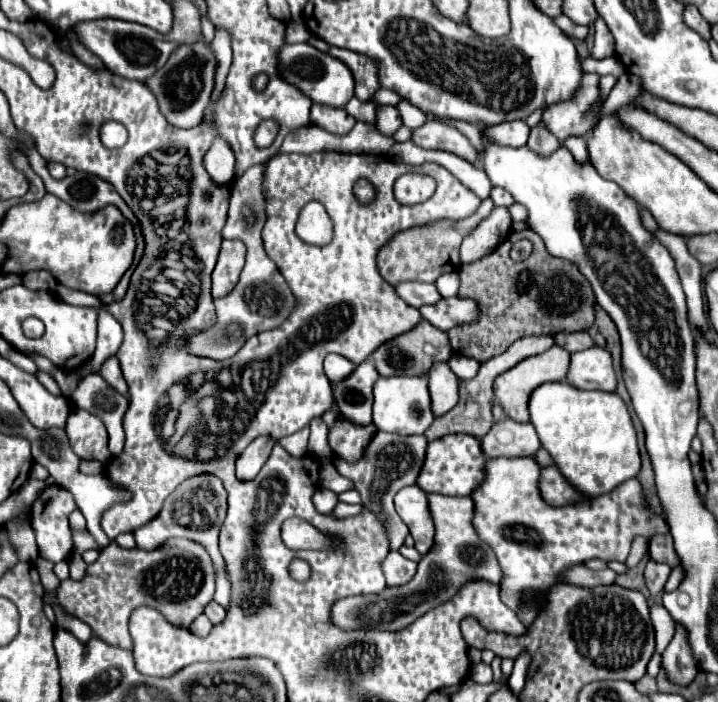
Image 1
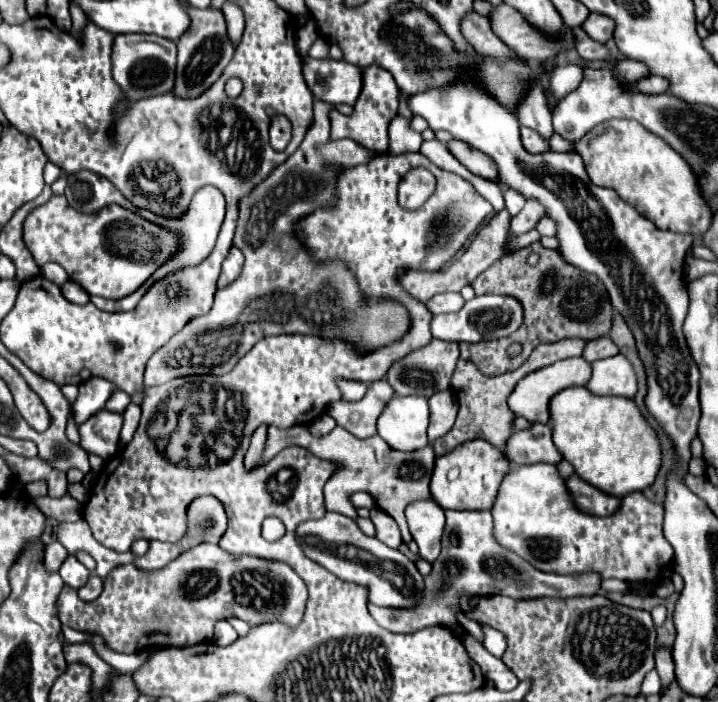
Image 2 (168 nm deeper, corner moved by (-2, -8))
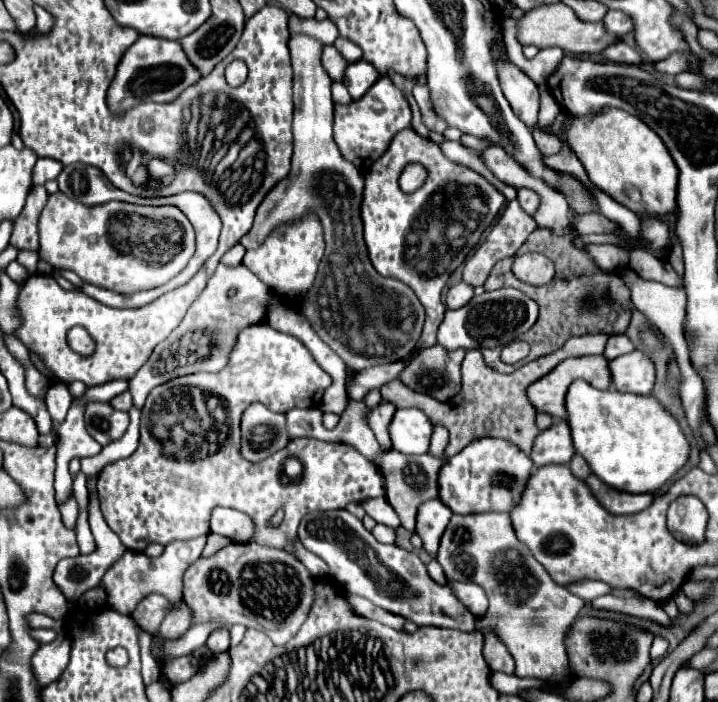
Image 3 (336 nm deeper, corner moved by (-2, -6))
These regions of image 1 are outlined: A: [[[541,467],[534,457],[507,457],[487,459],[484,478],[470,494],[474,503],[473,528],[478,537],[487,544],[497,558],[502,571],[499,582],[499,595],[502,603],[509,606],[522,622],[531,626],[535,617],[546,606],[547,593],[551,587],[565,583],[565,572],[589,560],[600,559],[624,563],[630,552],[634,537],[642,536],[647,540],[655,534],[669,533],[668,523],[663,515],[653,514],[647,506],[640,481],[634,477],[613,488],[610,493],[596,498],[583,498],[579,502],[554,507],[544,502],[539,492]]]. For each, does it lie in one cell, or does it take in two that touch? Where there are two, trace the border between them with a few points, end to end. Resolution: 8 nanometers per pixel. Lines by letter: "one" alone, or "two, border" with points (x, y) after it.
A: one

